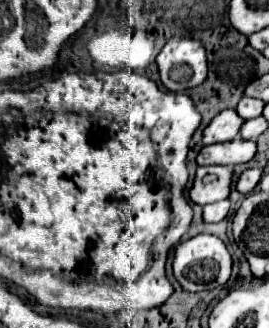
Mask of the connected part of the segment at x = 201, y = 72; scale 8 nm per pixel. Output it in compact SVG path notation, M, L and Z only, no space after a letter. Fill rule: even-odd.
M172 38L156 58L160 80L172 92L184 92L206 80L208 64L200 42L190 38Z

